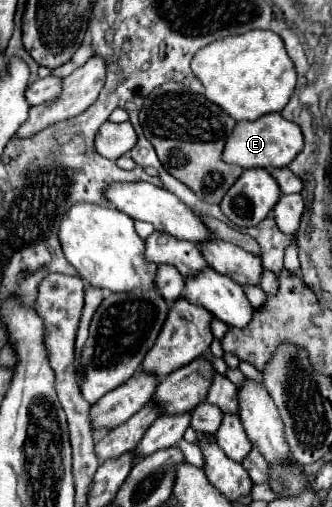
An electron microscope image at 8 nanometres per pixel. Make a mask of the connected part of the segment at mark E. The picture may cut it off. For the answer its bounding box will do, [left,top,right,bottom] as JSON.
[223,114,303,168]

